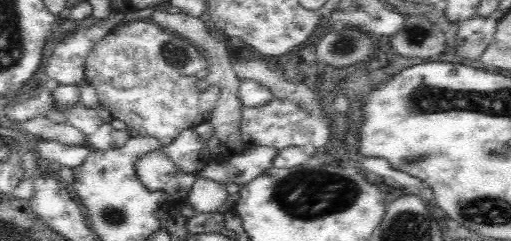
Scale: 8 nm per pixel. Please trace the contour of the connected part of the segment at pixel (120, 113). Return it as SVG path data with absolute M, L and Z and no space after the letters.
M149 20L121 23L89 49L85 60L84 80L95 89L102 107L114 119L125 122L131 136L153 138L159 147L169 146L183 130L207 121L221 95L221 88L215 86L210 86L205 92L196 87L196 80L210 73L207 56L185 38Z

